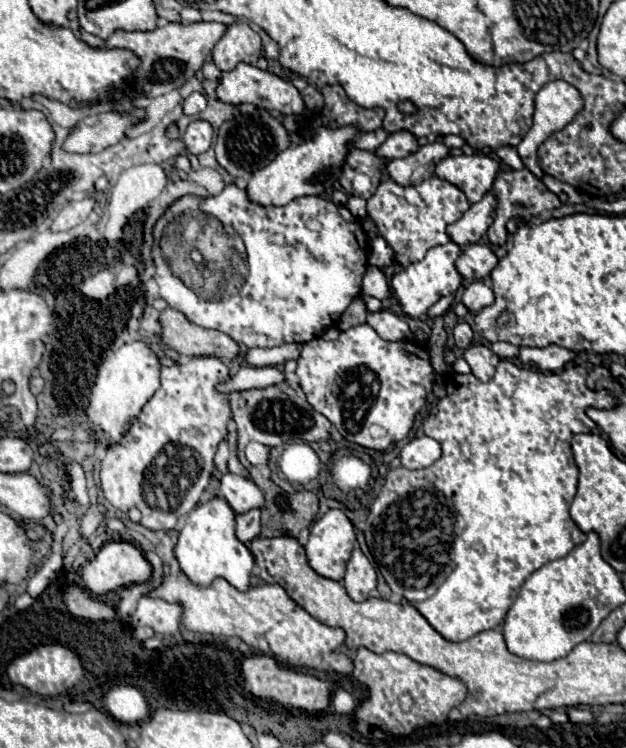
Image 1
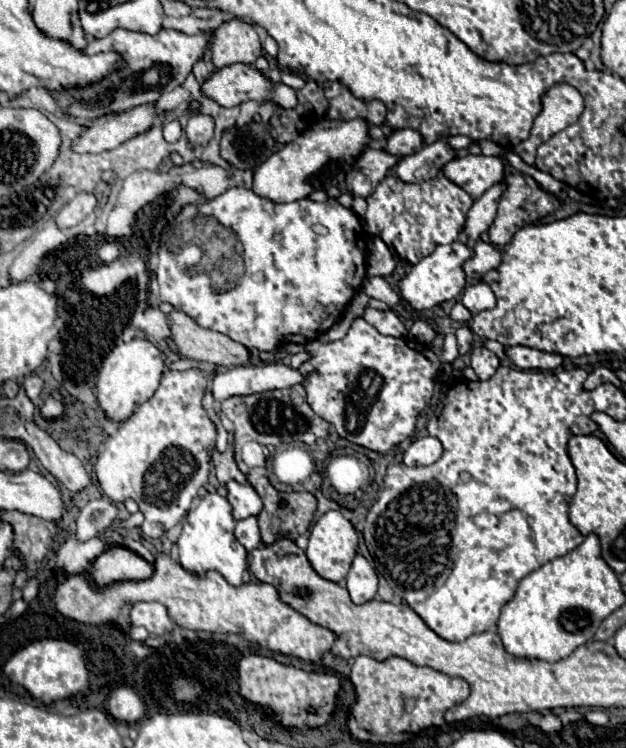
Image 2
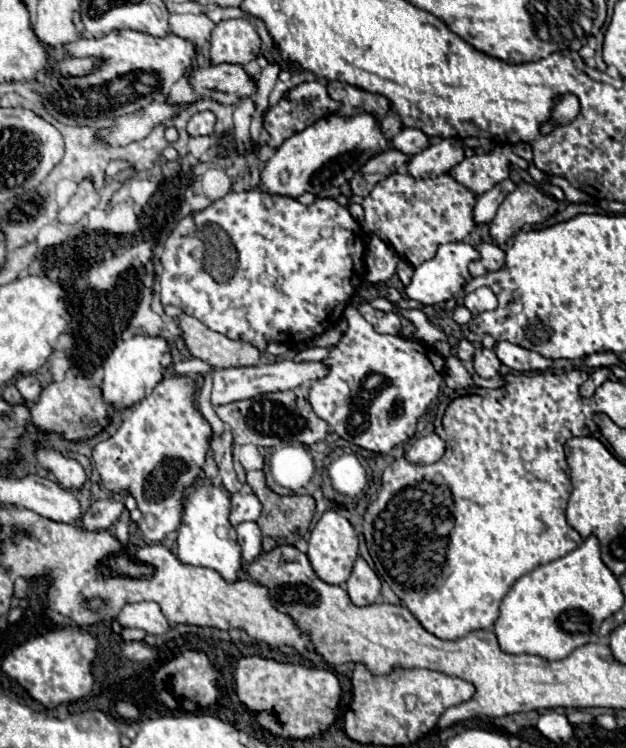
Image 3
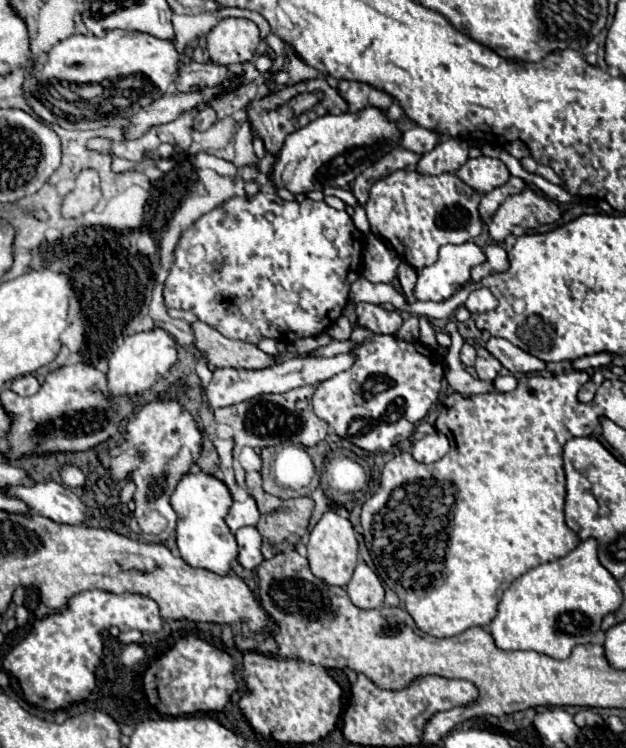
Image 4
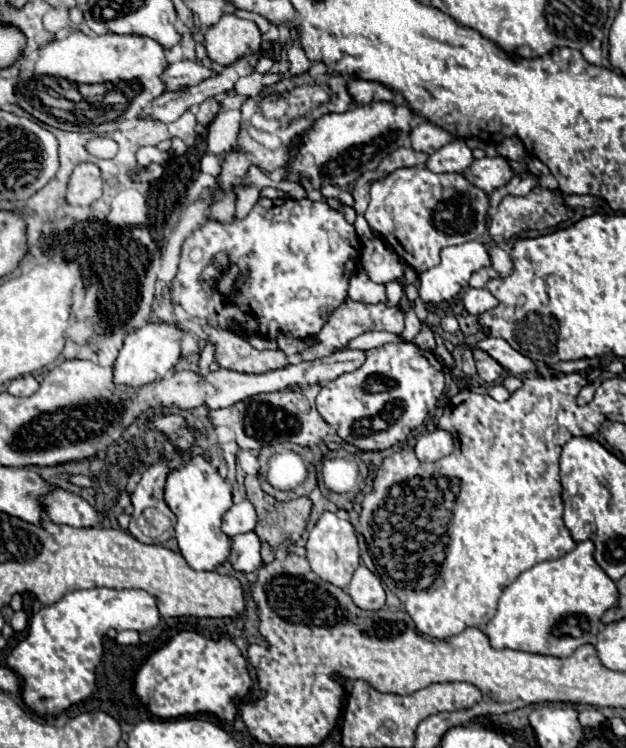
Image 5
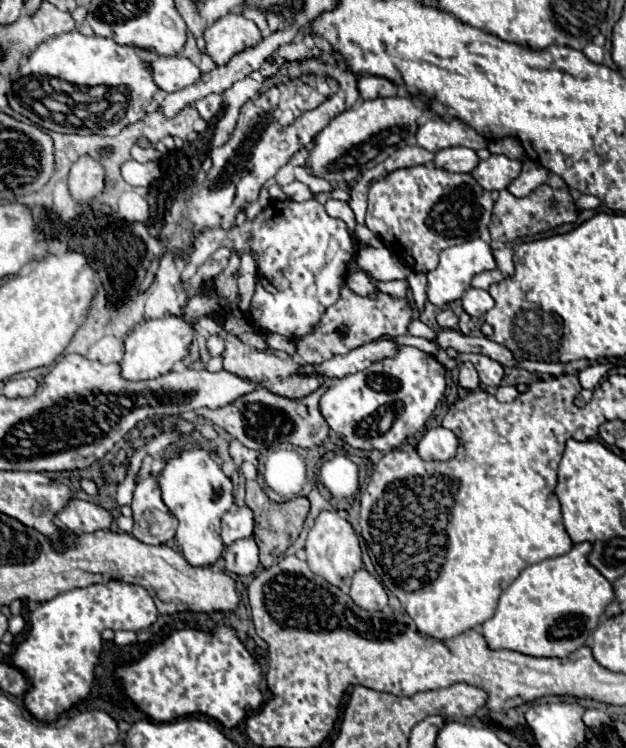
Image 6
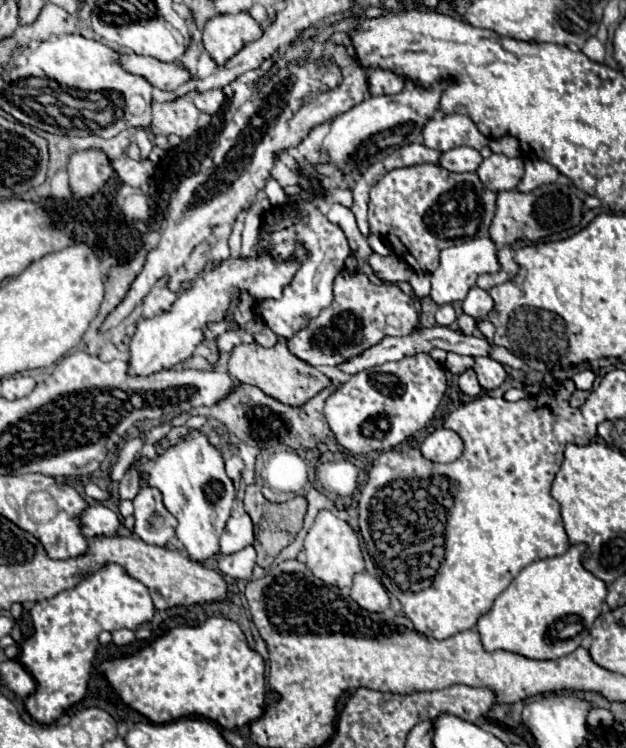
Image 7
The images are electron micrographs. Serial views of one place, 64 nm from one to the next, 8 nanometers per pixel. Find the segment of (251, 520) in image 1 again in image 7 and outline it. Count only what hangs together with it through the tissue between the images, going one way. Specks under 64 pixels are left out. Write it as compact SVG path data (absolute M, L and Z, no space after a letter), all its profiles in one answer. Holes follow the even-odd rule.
M252 546L230 554L230 556L220 556L218 558L218 568L222 574L234 578L234 580L242 580L246 576L252 576L252 568L256 564L256 552Z

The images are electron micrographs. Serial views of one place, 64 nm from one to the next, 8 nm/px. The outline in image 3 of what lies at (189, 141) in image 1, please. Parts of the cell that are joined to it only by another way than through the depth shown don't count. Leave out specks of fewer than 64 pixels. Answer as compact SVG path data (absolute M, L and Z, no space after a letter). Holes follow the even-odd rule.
M198 112L188 122L188 134L190 136L212 134L214 132L214 124L216 124L216 116L212 112Z

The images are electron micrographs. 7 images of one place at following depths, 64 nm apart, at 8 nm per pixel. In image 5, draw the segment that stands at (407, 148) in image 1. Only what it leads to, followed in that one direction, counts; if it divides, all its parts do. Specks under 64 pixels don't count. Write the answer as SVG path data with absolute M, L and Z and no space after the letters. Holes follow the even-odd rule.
M432 122L420 124L420 126L416 126L410 132L412 148L414 150L422 150L422 152L428 152L428 154L432 154L434 150L440 150L444 144L450 144L456 138L458 138L456 134L440 128L438 124L432 124Z

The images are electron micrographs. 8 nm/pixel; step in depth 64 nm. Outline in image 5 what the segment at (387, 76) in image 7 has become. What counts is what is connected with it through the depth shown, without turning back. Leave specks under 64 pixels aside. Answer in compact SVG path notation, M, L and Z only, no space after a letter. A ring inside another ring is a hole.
M352 80L348 82L348 92L352 94L354 102L358 104L368 104L368 102L376 102L376 100L392 100L394 92L382 84L382 82L372 82L372 80Z

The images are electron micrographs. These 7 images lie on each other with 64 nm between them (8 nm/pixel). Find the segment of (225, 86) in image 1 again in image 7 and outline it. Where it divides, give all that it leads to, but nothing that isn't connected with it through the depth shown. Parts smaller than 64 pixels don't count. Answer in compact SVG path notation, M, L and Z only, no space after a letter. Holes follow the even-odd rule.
M120 50L120 64L126 72L144 76L158 90L178 90L190 80L190 74L178 64L164 64L150 56L138 56L130 50Z

